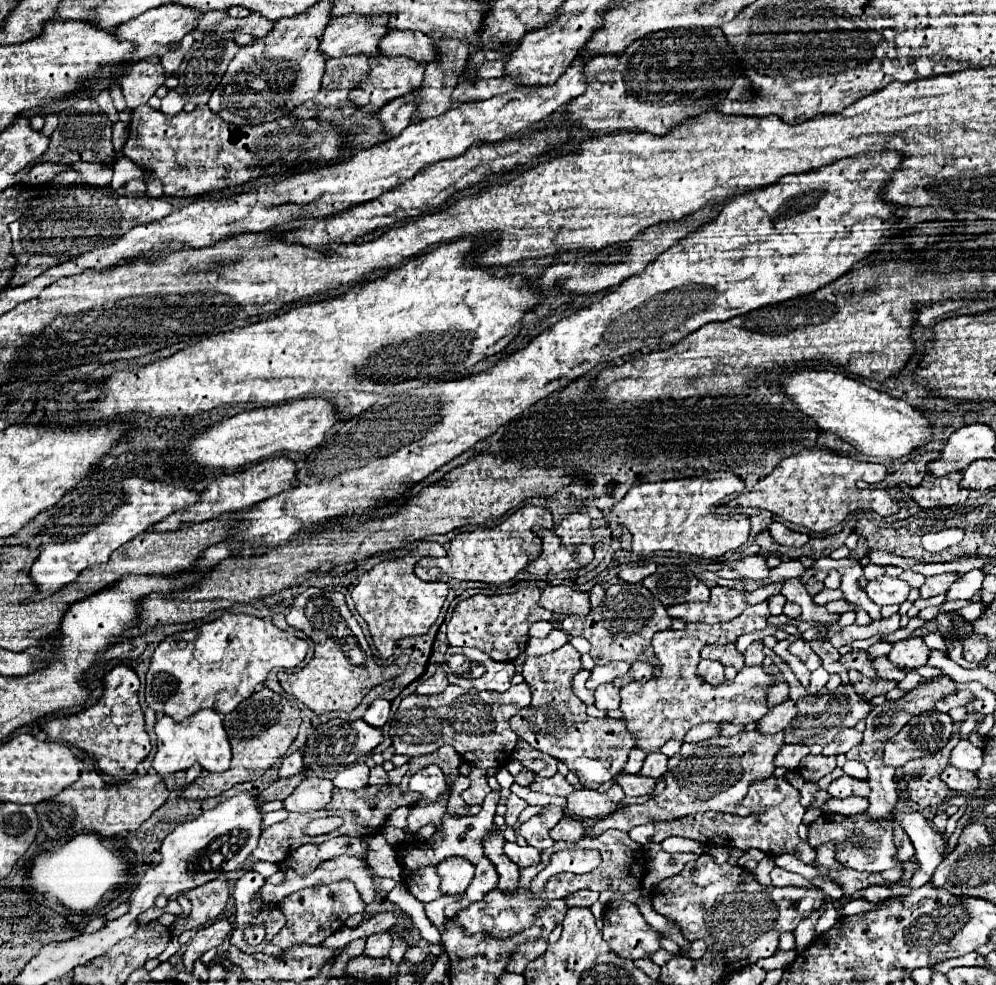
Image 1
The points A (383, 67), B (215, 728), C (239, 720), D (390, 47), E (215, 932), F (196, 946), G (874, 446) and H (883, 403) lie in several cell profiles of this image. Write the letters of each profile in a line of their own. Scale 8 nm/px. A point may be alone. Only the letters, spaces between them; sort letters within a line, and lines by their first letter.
A
B
C
D
E F
G H

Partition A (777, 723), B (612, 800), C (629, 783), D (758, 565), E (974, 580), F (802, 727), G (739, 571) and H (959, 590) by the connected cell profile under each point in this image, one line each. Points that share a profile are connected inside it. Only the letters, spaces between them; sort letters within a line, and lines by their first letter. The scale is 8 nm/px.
A
B
C
D G
E H
F

